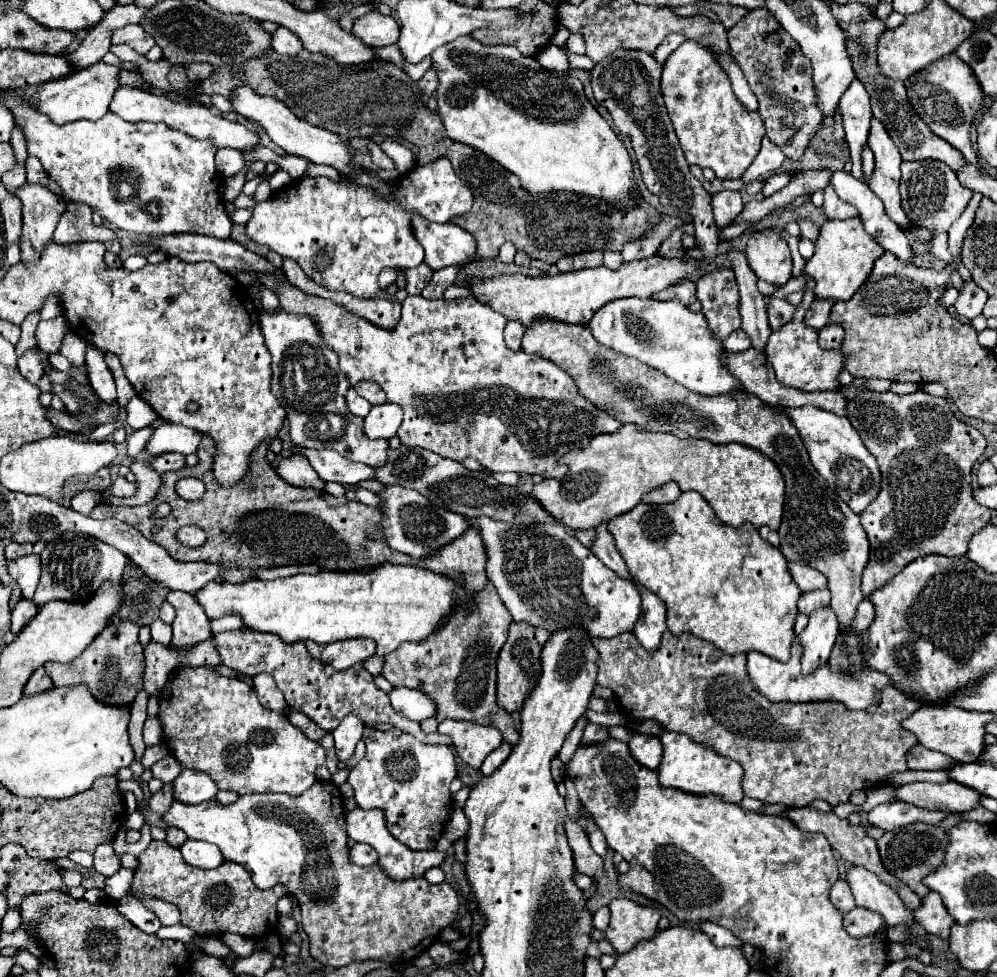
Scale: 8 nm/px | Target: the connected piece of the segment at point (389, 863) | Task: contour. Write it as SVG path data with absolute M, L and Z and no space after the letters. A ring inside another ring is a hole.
M354 808L352 812L346 814L346 828L348 828L348 836L354 842L366 842L366 844L370 844L378 852L378 856L380 856L378 864L394 880L406 880L406 878L424 876L424 872L428 868L440 866L444 862L444 858L446 858L446 852L438 852L438 850L415 851L404 846L404 844L400 844L398 840L394 840L394 836L390 836L390 830L386 828L386 820L382 816L382 810Z

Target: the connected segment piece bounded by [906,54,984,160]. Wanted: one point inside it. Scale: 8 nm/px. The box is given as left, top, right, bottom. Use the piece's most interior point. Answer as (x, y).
(945, 95)

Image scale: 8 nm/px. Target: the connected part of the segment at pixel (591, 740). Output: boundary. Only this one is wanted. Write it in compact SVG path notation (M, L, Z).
M588 724L584 728L584 734L582 734L582 740L580 740L580 746L584 744L598 744L598 742L604 742L608 738L608 732L604 726L598 726L598 724Z

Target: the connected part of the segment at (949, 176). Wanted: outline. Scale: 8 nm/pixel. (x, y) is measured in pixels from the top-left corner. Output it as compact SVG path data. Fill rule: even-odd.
M914 160L902 162L902 180L900 180L902 208L912 226L948 230L950 224L964 212L966 204L972 198L972 190L964 188L956 174L940 160Z

